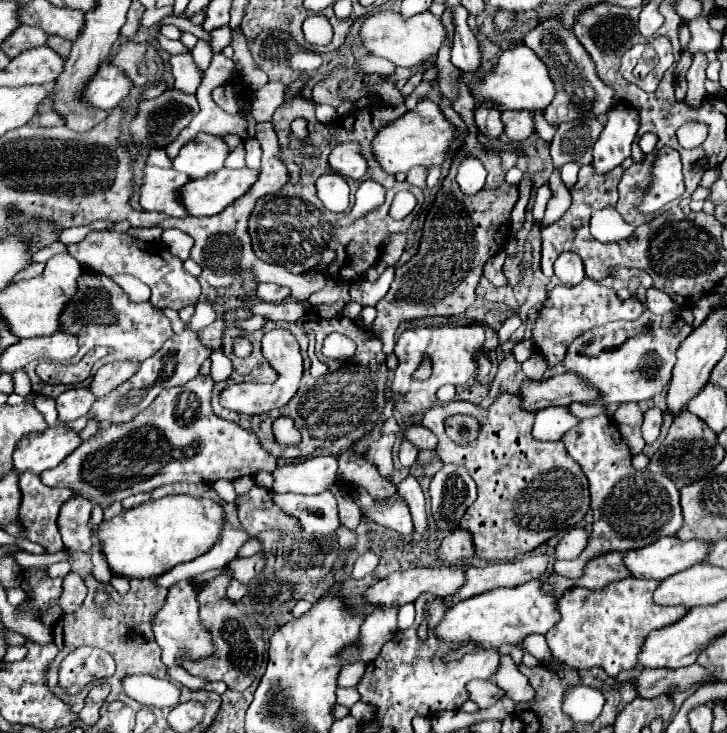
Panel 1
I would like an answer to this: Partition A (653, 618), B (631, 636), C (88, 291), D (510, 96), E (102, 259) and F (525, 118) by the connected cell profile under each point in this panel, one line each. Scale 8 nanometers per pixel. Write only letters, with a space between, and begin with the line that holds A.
A B
C
D
E
F

